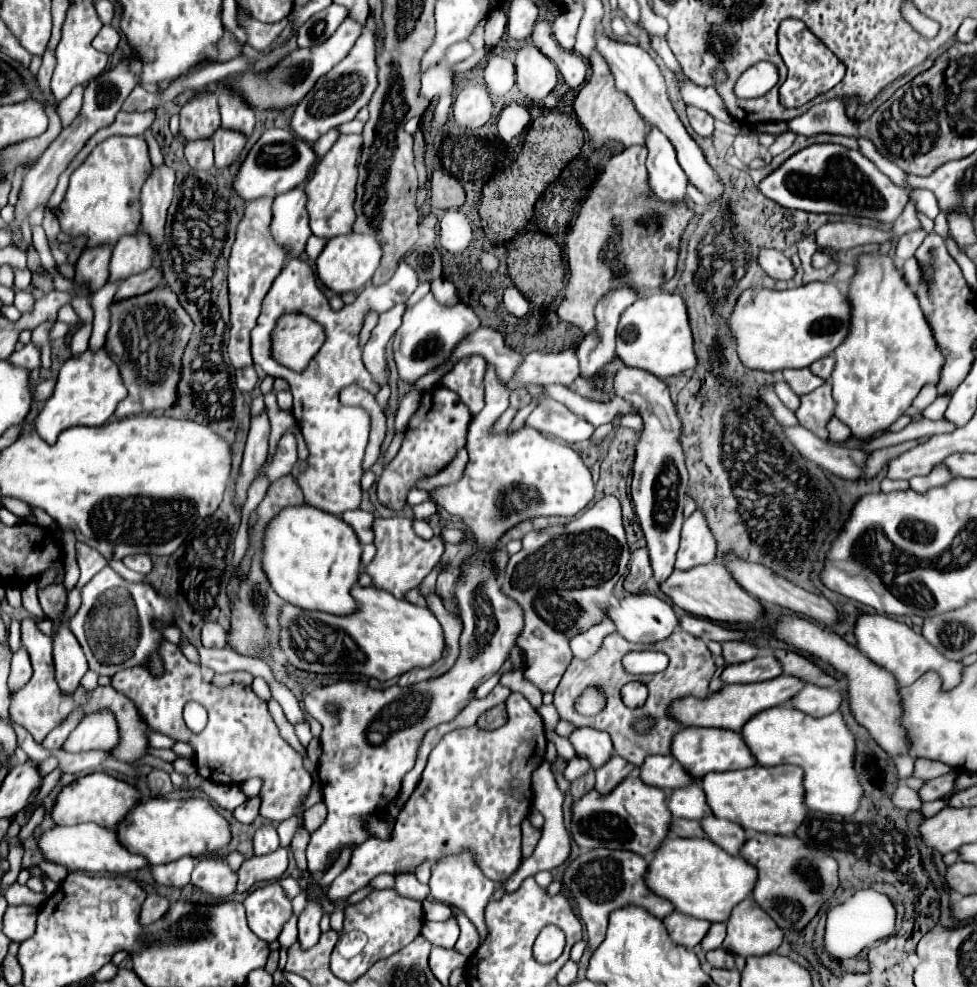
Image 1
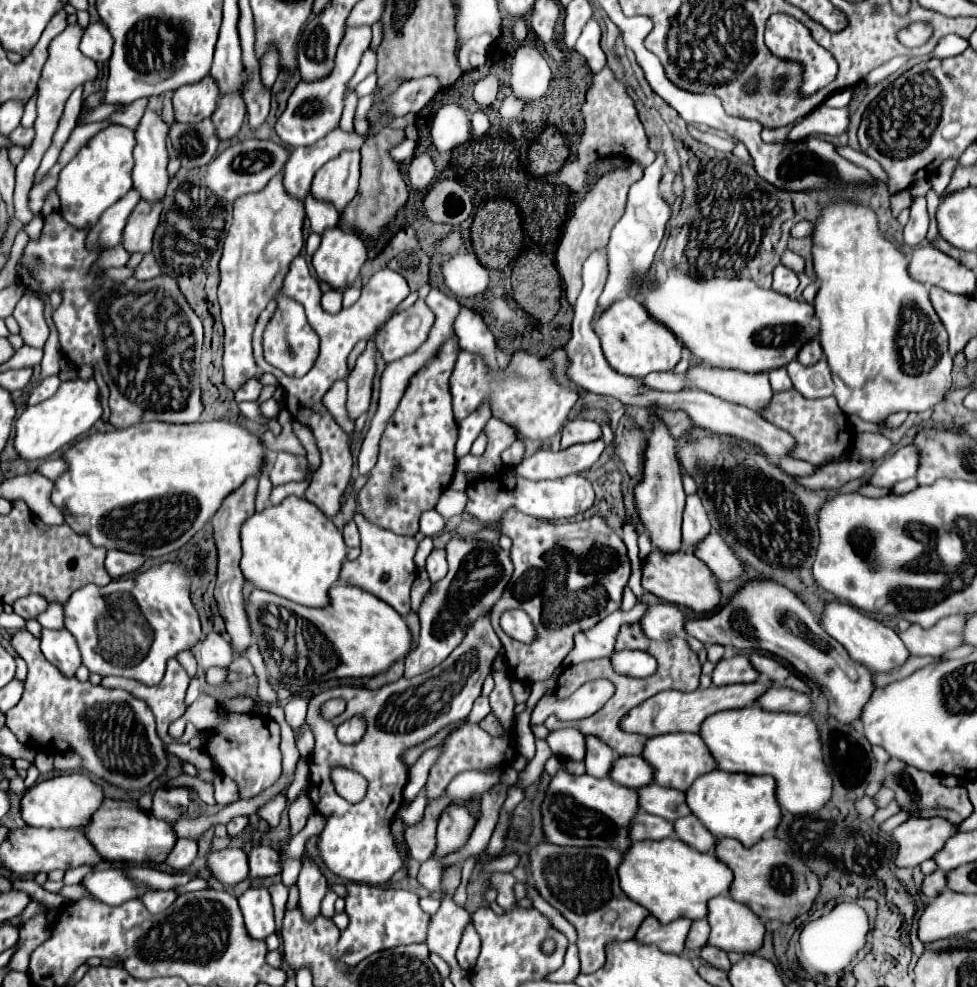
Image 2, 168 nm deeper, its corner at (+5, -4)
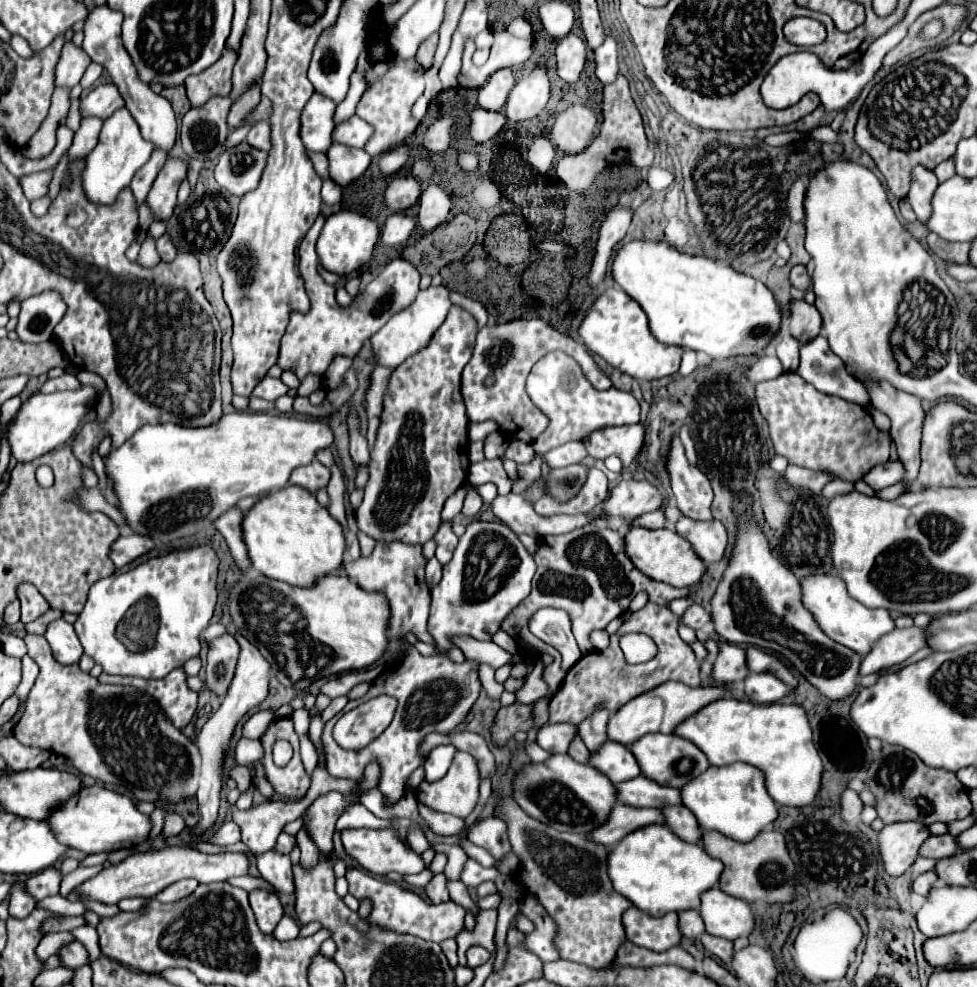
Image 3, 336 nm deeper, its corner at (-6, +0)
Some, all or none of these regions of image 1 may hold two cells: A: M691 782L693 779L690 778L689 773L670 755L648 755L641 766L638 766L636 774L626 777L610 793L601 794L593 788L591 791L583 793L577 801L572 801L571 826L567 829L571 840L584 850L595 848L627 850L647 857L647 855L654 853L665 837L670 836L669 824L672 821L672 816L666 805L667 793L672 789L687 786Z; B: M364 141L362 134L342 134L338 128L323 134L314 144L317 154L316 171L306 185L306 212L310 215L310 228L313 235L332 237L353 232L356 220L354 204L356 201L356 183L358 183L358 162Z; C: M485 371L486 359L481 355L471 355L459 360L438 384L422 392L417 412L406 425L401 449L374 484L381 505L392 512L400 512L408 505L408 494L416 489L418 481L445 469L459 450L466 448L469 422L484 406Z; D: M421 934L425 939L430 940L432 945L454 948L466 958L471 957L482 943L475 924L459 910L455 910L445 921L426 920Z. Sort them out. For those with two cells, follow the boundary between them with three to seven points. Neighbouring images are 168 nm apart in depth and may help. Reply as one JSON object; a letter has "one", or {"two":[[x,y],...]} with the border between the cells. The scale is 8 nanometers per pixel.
{"A":{"two":[[636,774],[642,781],[652,786],[657,786],[666,793]]},"B":{"two":[[342,134],[328,151],[319,158]]},"C":{"two":[[438,383],[450,388],[459,397],[471,416]]},"D":{"two":[[455,911],[459,933],[454,947]]}}

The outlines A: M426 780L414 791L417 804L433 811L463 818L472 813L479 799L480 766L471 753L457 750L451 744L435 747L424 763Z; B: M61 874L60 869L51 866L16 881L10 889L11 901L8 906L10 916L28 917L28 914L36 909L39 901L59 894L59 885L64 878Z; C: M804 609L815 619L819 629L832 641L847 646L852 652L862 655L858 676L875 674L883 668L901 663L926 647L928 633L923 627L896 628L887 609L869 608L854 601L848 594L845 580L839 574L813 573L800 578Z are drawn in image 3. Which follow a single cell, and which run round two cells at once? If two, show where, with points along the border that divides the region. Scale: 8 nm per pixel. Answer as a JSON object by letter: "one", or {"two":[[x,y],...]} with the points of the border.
{"A":{"two":[[458,750],[452,757],[448,769],[441,777],[437,780],[426,780]]},"B":{"two":[[24,879],[23,882],[26,887],[39,900]]},"C":{"two":[[895,628],[881,636],[862,655]]}}

